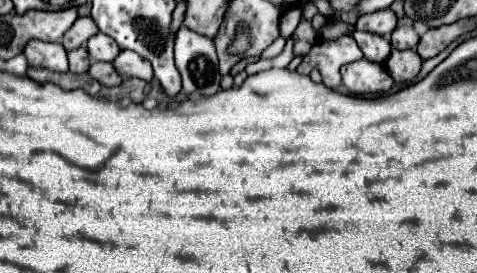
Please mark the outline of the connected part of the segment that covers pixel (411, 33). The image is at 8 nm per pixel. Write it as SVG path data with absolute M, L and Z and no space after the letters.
M402 25L402 27L396 27L390 41L392 41L392 47L394 49L414 49L418 45L418 33L412 29L412 25Z

